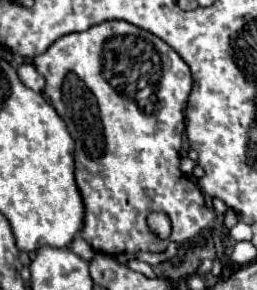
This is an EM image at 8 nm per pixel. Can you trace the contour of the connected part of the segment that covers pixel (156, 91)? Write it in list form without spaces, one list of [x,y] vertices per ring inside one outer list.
[[[109,20],[109,22],[101,22],[85,32],[73,32],[73,34],[67,34],[67,36],[61,36],[59,40],[55,40],[47,52],[39,54],[33,58],[33,66],[37,68],[39,74],[45,76],[47,84],[45,84],[45,94],[49,96],[53,108],[57,110],[57,114],[65,120],[67,124],[67,130],[71,134],[71,138],[75,140],[75,178],[77,178],[77,186],[83,194],[83,200],[85,200],[85,226],[81,230],[81,238],[91,244],[91,248],[99,254],[107,254],[107,256],[117,256],[117,254],[123,254],[123,252],[137,252],[137,250],[143,250],[143,252],[165,252],[167,250],[167,242],[161,240],[159,236],[155,236],[149,228],[147,228],[147,214],[149,212],[167,212],[171,222],[173,222],[173,232],[171,232],[171,242],[177,242],[185,248],[191,248],[193,246],[193,238],[199,238],[199,234],[203,230],[213,230],[215,228],[215,220],[217,220],[217,214],[213,208],[207,208],[205,206],[205,200],[203,200],[203,194],[201,190],[179,170],[179,150],[183,146],[183,134],[185,134],[185,106],[187,106],[187,96],[191,92],[191,72],[189,72],[189,66],[183,62],[183,58],[169,46],[165,44],[161,38],[157,38],[155,34],[147,32],[147,30],[141,30],[129,22],[123,22],[123,20]]]

